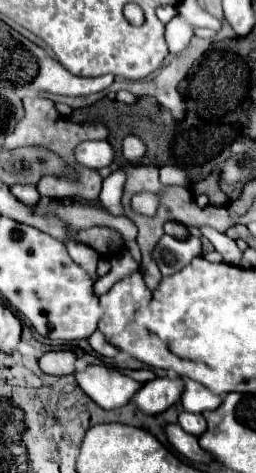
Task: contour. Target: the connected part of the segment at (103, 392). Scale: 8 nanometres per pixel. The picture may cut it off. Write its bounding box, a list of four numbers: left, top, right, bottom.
[76,365,156,411]

